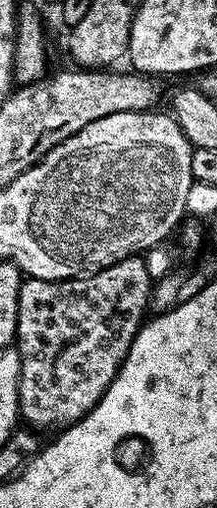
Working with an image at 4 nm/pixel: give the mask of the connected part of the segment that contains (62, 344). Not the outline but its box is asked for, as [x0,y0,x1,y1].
[16,255,152,429]

